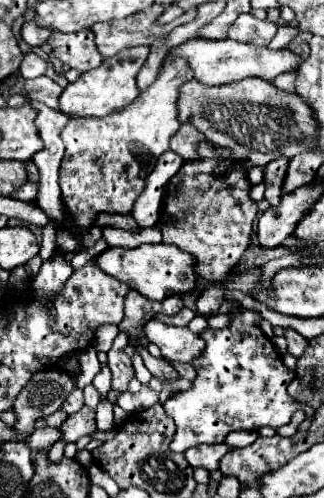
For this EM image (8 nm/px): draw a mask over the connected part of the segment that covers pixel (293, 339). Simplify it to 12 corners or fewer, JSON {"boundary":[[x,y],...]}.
{"boundary":[[291,328],[285,330],[287,352],[301,358],[307,340]]}

